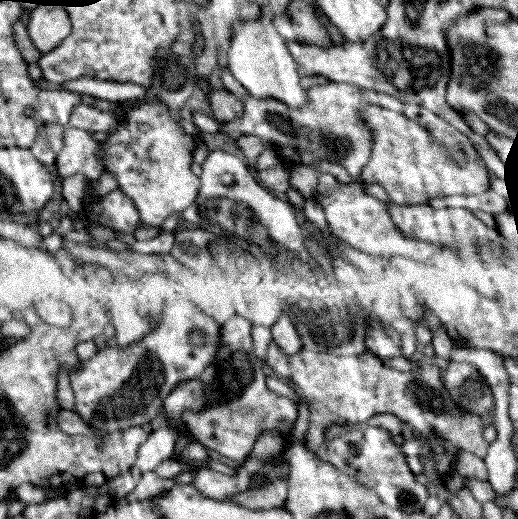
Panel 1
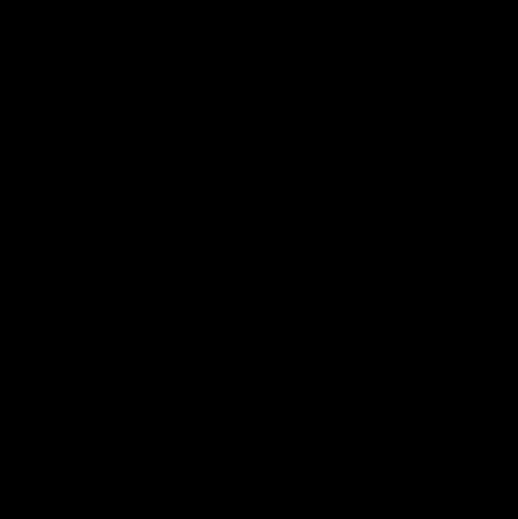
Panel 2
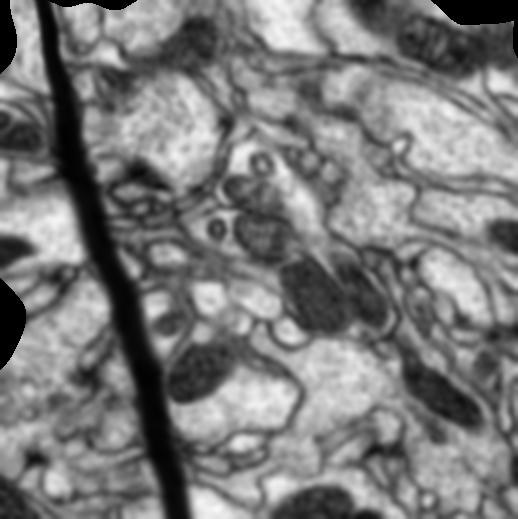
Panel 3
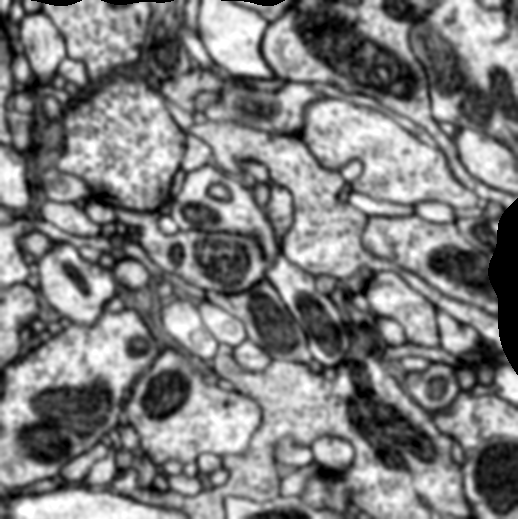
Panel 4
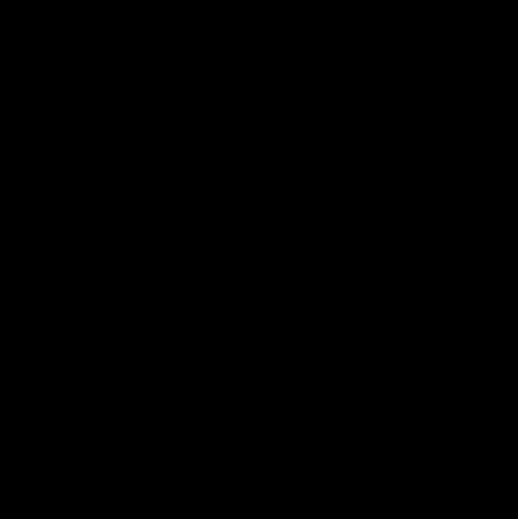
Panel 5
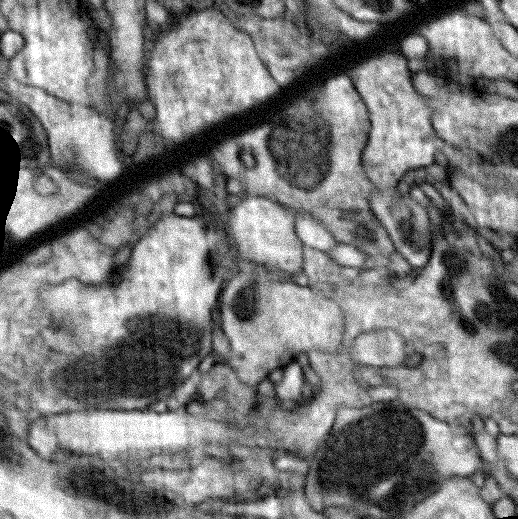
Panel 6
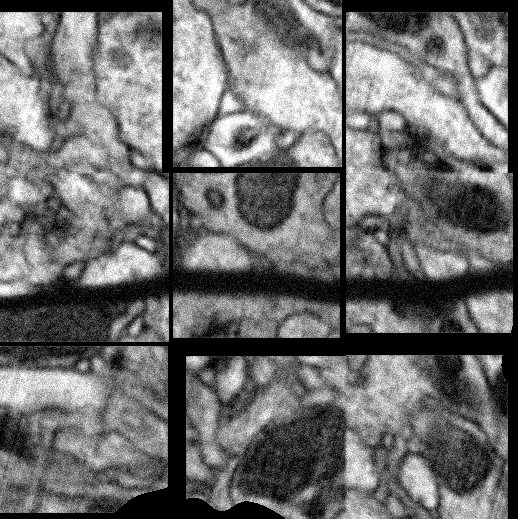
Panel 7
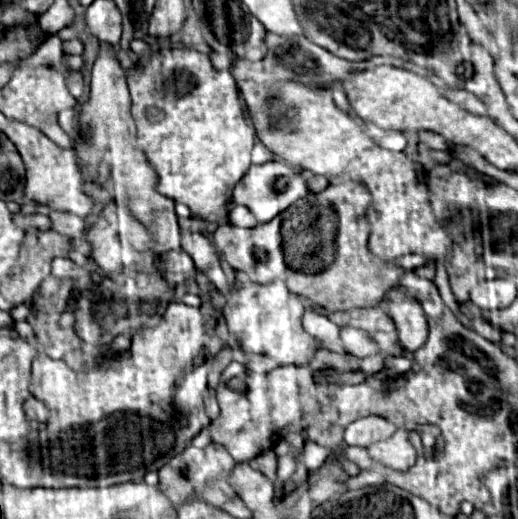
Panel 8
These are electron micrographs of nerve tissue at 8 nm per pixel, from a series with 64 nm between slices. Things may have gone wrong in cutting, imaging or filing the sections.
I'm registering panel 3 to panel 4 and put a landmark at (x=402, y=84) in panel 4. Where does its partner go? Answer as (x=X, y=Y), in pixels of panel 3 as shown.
(x=453, y=57)

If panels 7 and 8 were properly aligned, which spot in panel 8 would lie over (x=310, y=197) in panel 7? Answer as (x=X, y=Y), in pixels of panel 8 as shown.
(x=352, y=240)

